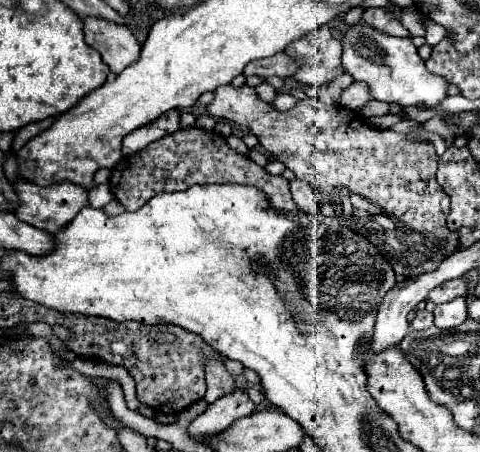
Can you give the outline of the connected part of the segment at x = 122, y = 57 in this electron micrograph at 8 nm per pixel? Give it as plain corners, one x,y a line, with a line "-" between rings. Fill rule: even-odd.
81,17
85,23
85,41
97,49
109,69
119,75
141,55
141,45
127,27
117,27
105,19

